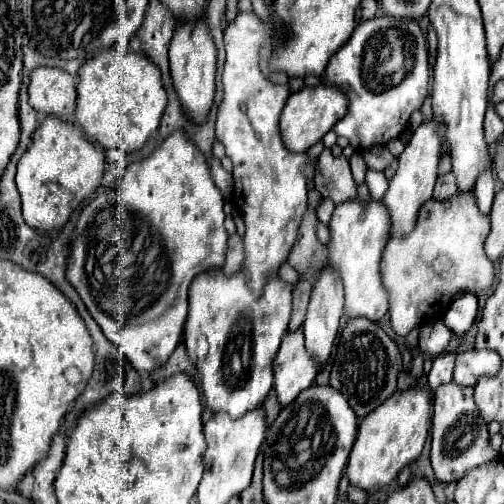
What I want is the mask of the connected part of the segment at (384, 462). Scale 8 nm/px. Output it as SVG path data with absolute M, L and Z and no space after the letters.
M409 388L405 392L393 394L377 410L365 416L359 424L359 434L347 464L347 478L351 486L357 486L369 494L387 486L397 478L401 468L415 462L425 446L431 428L431 400L425 390Z

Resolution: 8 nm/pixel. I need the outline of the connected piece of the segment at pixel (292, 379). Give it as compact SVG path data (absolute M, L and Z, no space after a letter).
M303 330L289 332L273 360L275 392L281 406L289 406L297 394L309 388L317 376L317 362L309 358L303 346Z

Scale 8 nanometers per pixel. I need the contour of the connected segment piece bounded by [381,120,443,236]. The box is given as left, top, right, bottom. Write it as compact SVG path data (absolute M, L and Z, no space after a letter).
M435 120L423 122L413 132L407 148L399 156L399 168L395 176L389 180L389 188L381 200L387 206L391 216L391 230L389 230L391 236L405 236L415 228L421 206L433 194L433 186L437 180L437 164L441 156L441 144L443 144L443 126L439 126Z

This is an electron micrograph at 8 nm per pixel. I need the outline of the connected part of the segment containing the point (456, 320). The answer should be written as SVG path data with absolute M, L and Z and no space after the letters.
M469 292L467 294L459 294L453 300L453 304L451 304L449 312L445 314L443 322L447 324L447 328L453 334L463 336L473 326L475 318L477 318L477 310L479 310L479 300L477 300L475 294L469 294Z

